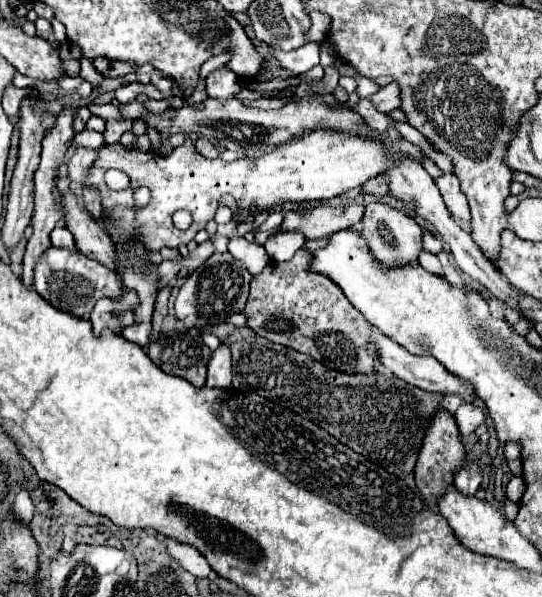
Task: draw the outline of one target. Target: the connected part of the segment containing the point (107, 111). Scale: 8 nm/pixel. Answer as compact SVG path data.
M89 103L87 108L91 113L100 116L104 120L122 120L122 116L117 107L112 104L98 105L96 103Z

